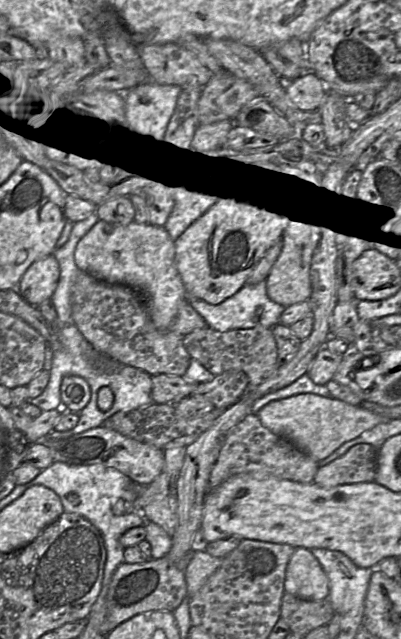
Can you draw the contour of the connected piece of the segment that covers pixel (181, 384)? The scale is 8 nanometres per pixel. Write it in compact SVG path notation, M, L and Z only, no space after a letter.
M158 374L152 376L152 402L174 404L190 396L198 384L188 382L182 376Z

